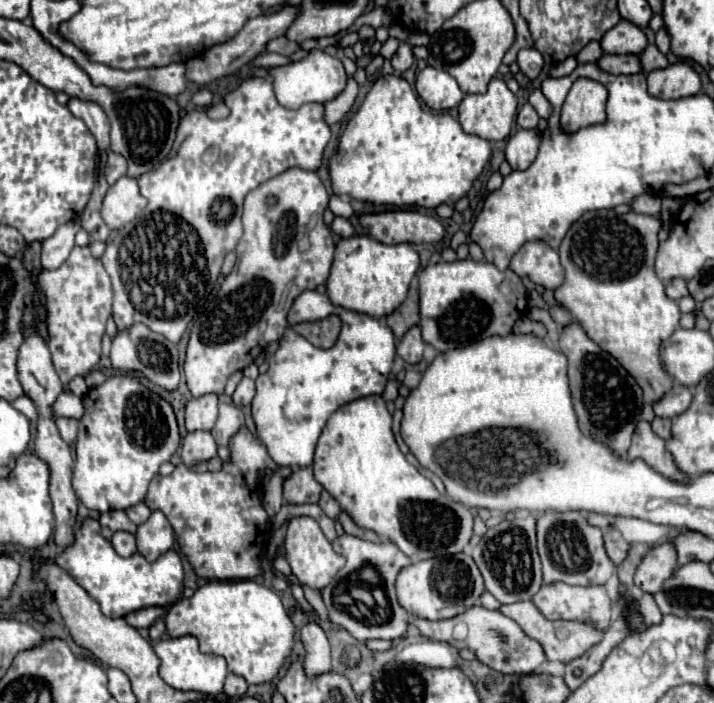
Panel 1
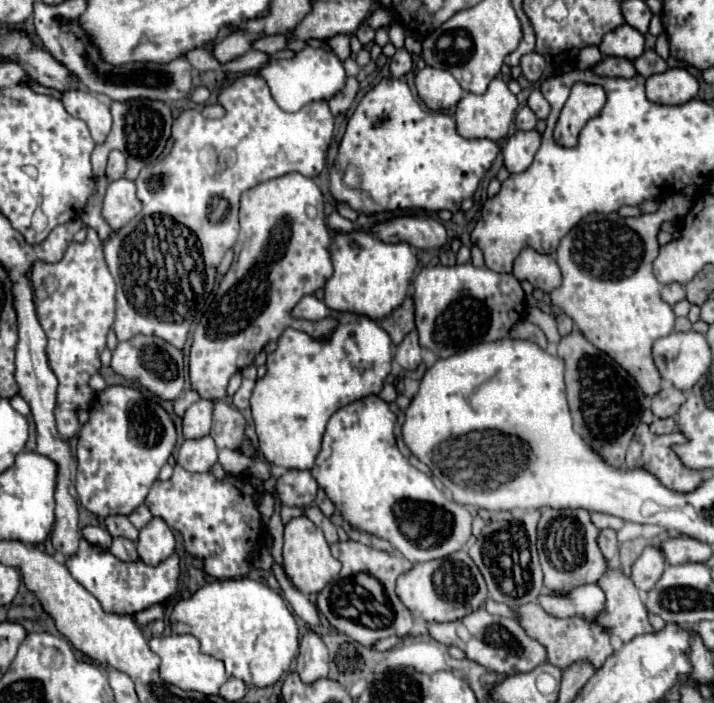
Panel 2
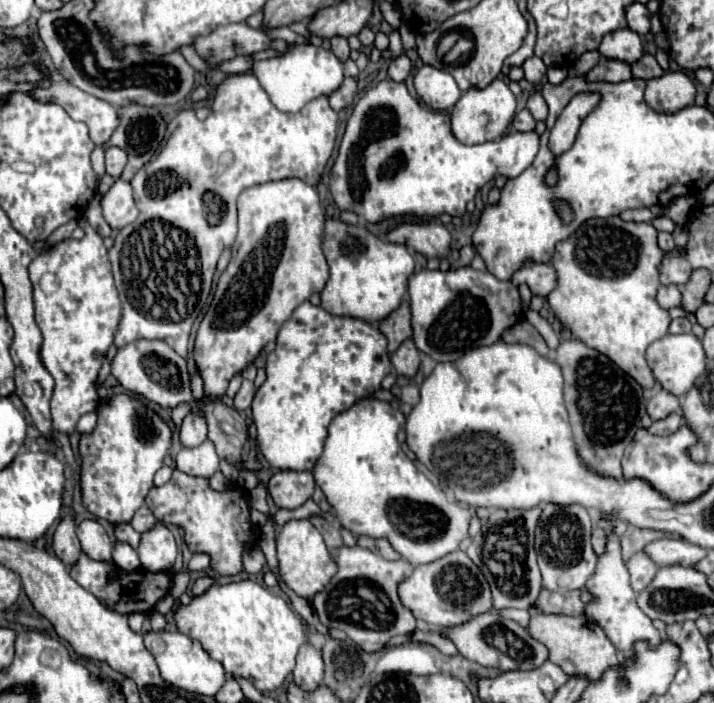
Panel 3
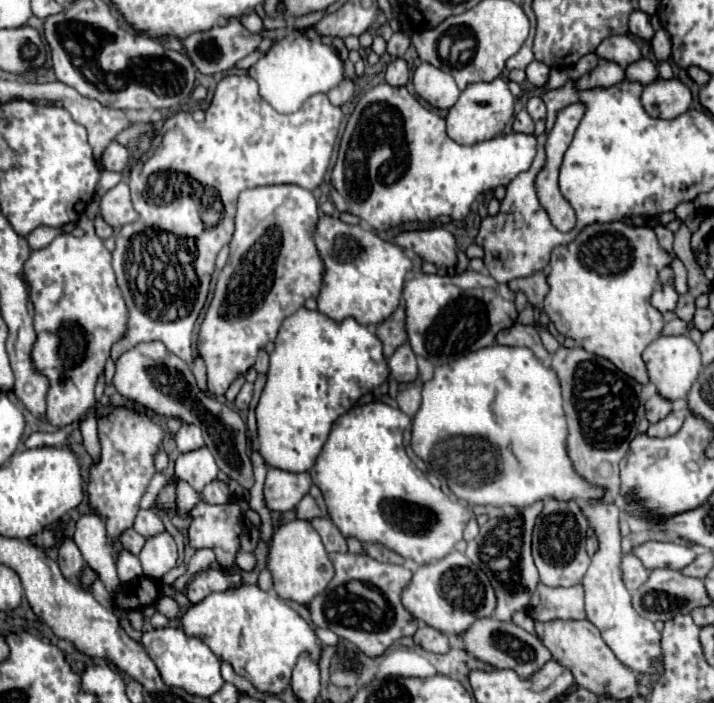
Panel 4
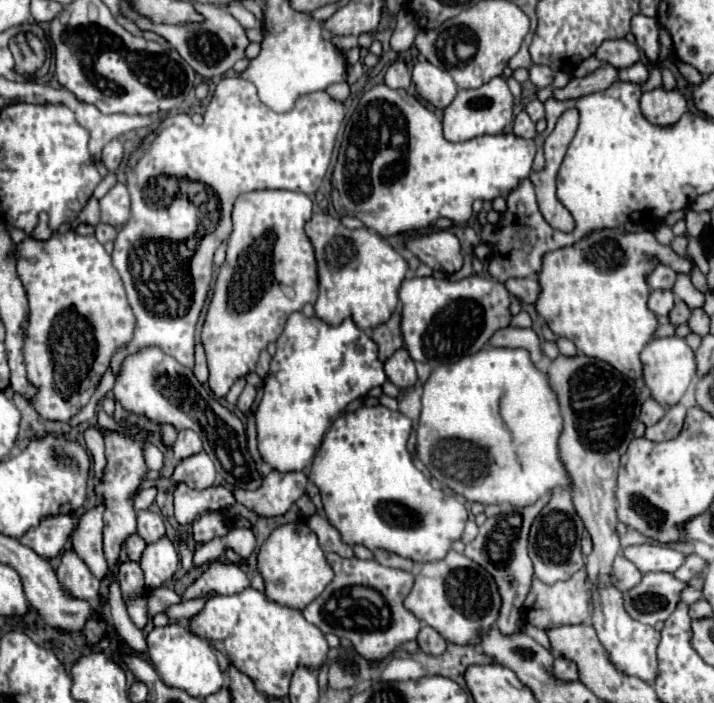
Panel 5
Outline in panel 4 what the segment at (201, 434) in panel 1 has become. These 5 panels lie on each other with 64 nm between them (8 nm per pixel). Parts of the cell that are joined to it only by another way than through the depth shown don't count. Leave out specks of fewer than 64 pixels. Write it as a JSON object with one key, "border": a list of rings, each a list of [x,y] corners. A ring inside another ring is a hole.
{"border":[[[202,446],[198,450],[180,454],[176,460],[176,476],[188,482],[194,490],[202,490],[218,476],[218,468],[212,452],[208,452],[208,448]]]}

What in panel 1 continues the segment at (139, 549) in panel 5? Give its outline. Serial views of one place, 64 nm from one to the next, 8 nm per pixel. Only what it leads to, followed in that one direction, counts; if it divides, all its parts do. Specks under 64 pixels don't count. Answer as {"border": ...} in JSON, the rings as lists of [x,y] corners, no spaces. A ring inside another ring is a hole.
{"border":[[[116,510],[116,512],[102,512],[100,514],[100,524],[108,526],[112,532],[118,530],[126,530],[126,532],[136,532],[136,524],[132,524],[132,520],[128,520],[124,510]]]}

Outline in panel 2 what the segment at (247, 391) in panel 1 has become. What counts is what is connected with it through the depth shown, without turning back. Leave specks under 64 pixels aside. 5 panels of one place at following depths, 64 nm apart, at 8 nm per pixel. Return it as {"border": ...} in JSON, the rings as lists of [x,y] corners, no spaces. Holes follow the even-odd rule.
{"border":[[[242,380],[242,386],[238,388],[238,392],[234,394],[234,406],[238,410],[244,410],[250,406],[250,396],[252,396],[252,388],[254,388],[254,380]]]}

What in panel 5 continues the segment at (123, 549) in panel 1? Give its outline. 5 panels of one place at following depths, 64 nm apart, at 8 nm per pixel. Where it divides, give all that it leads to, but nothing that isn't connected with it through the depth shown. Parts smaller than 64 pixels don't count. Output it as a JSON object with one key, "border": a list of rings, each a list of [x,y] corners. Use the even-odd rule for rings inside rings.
{"border":[[[122,560],[118,564],[118,582],[122,588],[122,596],[128,608],[128,614],[132,622],[138,628],[144,628],[148,622],[148,612],[146,612],[146,586],[144,586],[144,572],[138,562],[132,560]]]}

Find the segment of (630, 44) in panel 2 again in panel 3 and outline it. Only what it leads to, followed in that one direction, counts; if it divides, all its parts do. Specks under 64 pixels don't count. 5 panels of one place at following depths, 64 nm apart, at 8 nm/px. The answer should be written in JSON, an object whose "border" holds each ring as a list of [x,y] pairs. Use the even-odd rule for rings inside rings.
{"border":[[[622,28],[604,36],[598,52],[604,58],[622,60],[626,64],[634,64],[642,56],[642,38],[630,28]]]}

